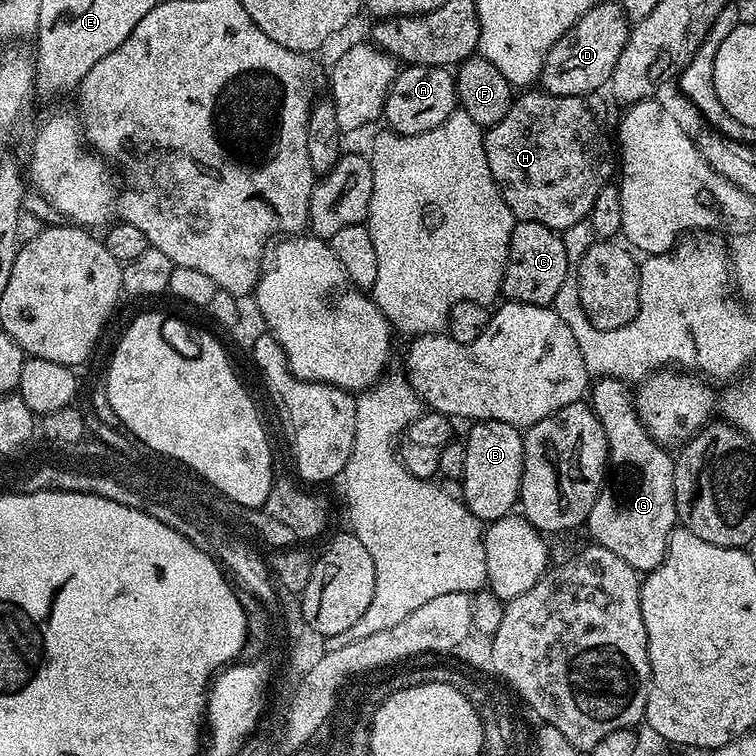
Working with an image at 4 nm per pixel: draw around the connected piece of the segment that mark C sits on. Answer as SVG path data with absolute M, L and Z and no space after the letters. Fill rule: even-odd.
M521 220L516 223L510 238L510 250L504 277L500 283L500 290L505 301L514 304L533 304L534 306L552 306L555 295L570 280L570 264L568 268L568 248L564 245L565 237L555 232L553 228L542 226L538 222Z

